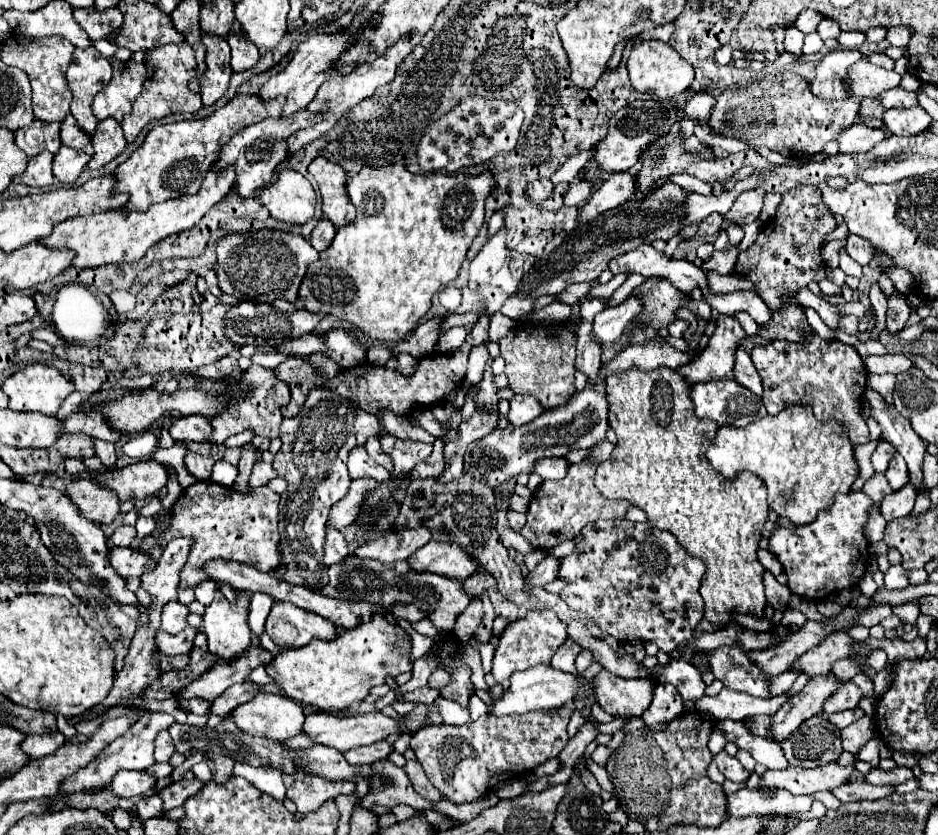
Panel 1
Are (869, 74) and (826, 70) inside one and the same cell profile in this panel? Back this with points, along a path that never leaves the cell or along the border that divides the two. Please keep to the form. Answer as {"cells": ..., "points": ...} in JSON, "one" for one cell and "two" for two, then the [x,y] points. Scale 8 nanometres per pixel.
{"cells":"two","points":[[851,95],[846,80],[849,67],[865,58]]}

